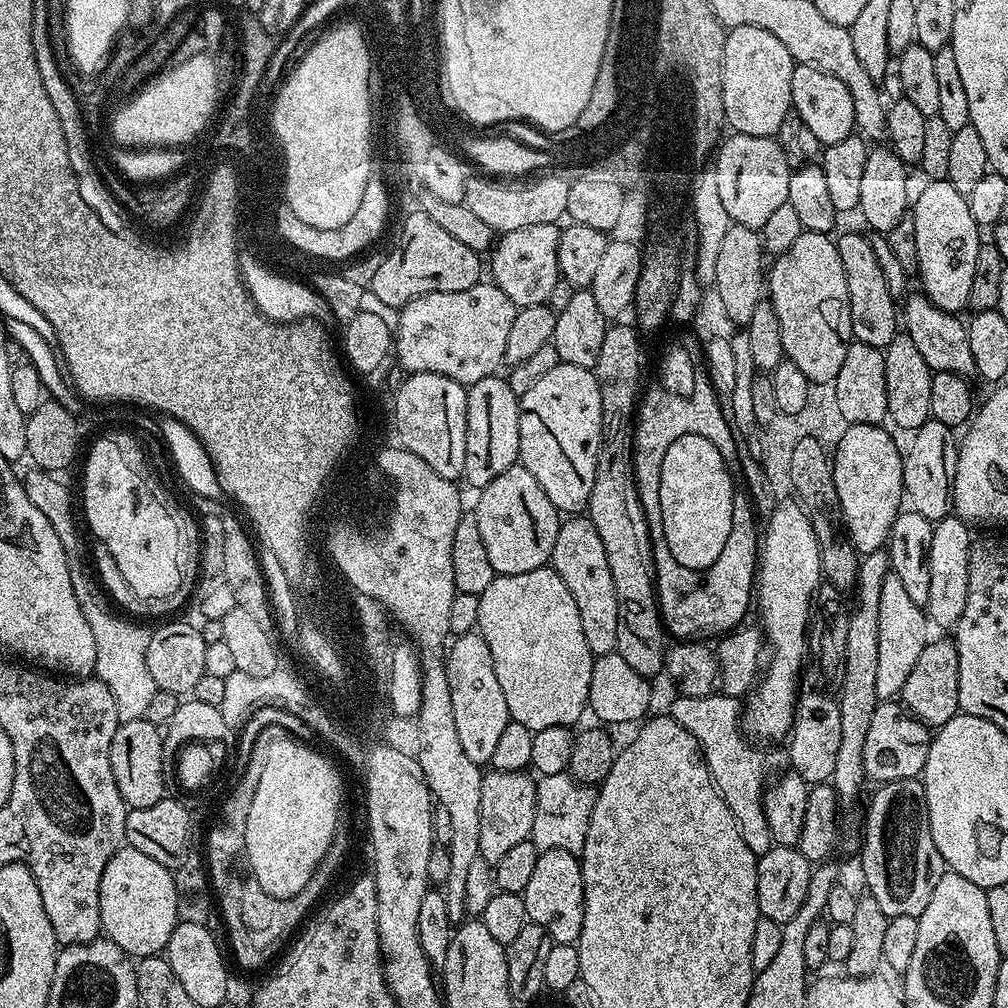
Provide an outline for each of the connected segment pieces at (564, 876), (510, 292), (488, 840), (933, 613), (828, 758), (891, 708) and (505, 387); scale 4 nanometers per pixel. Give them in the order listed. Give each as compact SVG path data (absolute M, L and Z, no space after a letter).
M570 850L541 852L538 862L534 862L534 875L531 876L522 895L526 902L526 914L529 921L542 926L542 930L550 934L553 944L576 944L579 941L584 921L584 879L577 853Z
M559 223L522 226L522 230L503 233L491 249L491 283L497 284L502 294L506 294L506 298L510 298L510 302L515 304L517 309L547 304L554 282L562 278L558 266L558 242L561 231Z
M488 770L483 773L482 810L478 826L482 830L478 837L480 857L495 865L498 858L505 856L518 842L529 839L534 826L536 809L536 780L528 777L527 771L497 772Z
M953 514L944 516L932 525L930 538L930 598L926 605L926 615L933 625L940 628L955 629L962 618L962 610L966 610L966 590L968 589L968 551L972 548L974 539L970 534L969 525L965 524L959 516Z
M808 692L799 697L796 719L787 737L786 755L791 771L798 773L809 786L827 784L834 774L834 761L838 758L838 745L842 743L842 714L835 695Z
M890 699L877 704L866 734L866 746L862 746L865 777L869 781L876 780L877 785L917 779L926 766L926 754L930 754L933 735L933 729L913 716L903 703Z
M503 375L487 376L478 382L467 385L468 401L466 402L466 466L463 479L469 480L476 490L484 488L502 470L517 463L520 455L520 398L510 390L507 379Z

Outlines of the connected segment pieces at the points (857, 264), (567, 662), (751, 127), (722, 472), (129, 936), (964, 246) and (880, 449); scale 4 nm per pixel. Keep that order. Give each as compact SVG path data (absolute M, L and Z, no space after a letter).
M844 232L835 237L842 270L846 270L846 290L850 294L852 334L859 343L885 349L898 334L898 304L890 298L889 287L877 255L864 232Z
M550 566L530 570L526 574L510 574L509 576L495 576L486 586L486 590L479 596L478 602L478 631L483 636L486 646L490 646L490 658L494 658L494 674L498 674L498 682L502 686L502 695L506 697L506 706L511 723L526 726L532 733L546 730L546 726L572 726L580 715L585 715L590 694L590 674L594 659L590 646L586 646L586 638L582 635L582 622L578 618L578 606L574 606L574 594L566 590L566 582L558 578L558 574Z
M738 26L725 38L725 58L722 66L722 101L727 127L732 132L775 137L782 118L793 111L790 78L796 64L790 50L759 26Z
M686 434L670 445L662 458L662 525L666 543L678 562L694 568L715 563L729 537L733 473L709 438Z
M122 846L106 862L106 870L102 870L100 883L100 927L103 935L113 940L130 958L141 956L158 956L167 949L170 934L178 923L176 915L176 891L174 890L174 875L166 866L154 862L142 850L134 850Z
M934 180L925 183L920 193L915 193L914 203L910 208L910 215L914 222L914 242L918 246L918 262L916 268L920 272L922 292L930 303L940 311L960 314L968 308L970 285L974 279L974 262L978 262L978 250L982 243L981 225L974 222L974 214L970 214L970 206L965 193L954 190L950 181Z
M850 424L835 441L836 452L834 448L832 456L834 486L838 486L846 535L861 554L881 551L887 545L890 530L906 500L902 448L886 429L879 424Z

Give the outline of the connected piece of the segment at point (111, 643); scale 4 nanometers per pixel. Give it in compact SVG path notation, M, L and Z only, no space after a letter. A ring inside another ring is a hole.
M31 470L23 473L22 483L26 490L26 498L46 514L46 522L54 526L54 534L62 542L68 559L70 570L70 586L74 586L74 598L78 598L78 606L82 606L82 615L90 622L90 631L94 633L94 650L96 651L95 679L101 680L114 694L114 706L118 706L118 718L139 720L152 704L152 699L158 696L154 678L150 678L150 670L146 666L146 646L150 642L152 632L140 624L131 624L120 616L112 613L110 605L104 601L98 585L92 581L92 572L88 569L88 556L84 553L84 544L76 533L76 520L72 517L72 496L62 481L51 472Z

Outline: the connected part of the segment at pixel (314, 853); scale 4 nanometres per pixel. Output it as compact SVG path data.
M292 738L289 744L275 744L268 748L268 761L265 769L262 770L260 784L258 789L255 789L255 801L250 809L250 816L246 821L246 838L244 852L248 856L248 864L252 867L250 872L251 879L258 882L258 886L262 886L262 890L266 890L266 894L270 894L274 898L290 898L294 894L298 894L306 882L310 881L311 875L314 874L315 868L324 860L324 855L327 848L330 846L331 838L335 834L335 826L342 818L340 812L340 799L344 796L344 784L340 781L340 776L336 773L336 768L323 756L320 752L315 752L312 749L313 745L308 742L301 742L299 739Z

